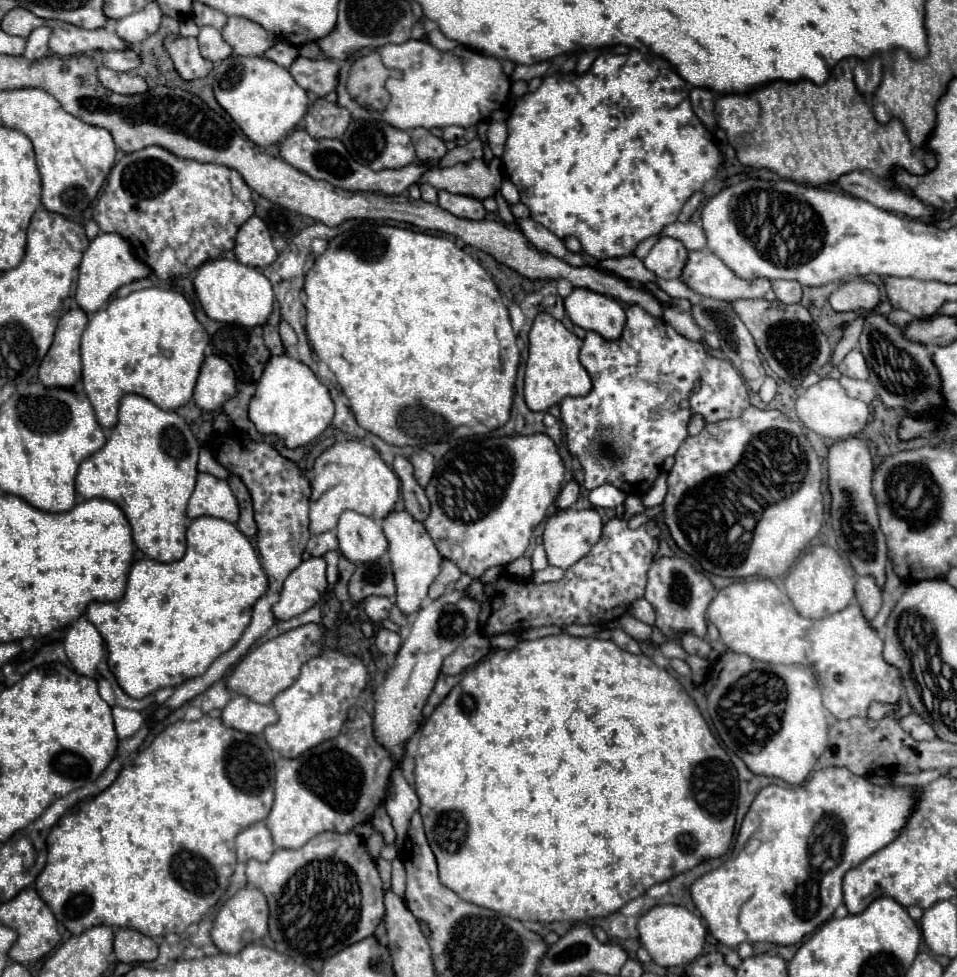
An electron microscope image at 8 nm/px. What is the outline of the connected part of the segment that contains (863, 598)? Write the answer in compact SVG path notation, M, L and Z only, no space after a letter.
M860 576L856 582L856 602L862 608L862 614L866 620L872 620L880 606L882 606L882 592L876 586L872 576Z

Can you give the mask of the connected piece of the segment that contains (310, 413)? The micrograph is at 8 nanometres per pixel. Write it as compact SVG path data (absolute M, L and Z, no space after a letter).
M282 354L272 356L266 364L256 394L252 396L248 418L260 434L278 436L284 440L286 448L294 450L310 444L328 428L334 418L334 402L328 394L328 388L306 364Z

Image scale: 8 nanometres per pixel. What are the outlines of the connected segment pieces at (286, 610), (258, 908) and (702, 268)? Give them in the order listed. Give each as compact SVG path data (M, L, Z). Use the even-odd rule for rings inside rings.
M310 558L302 562L284 582L280 600L272 606L276 620L290 620L312 608L326 592L326 560Z
M242 888L216 914L212 928L212 942L224 954L238 954L244 946L258 942L266 934L268 934L268 904L264 894L256 888Z
M696 250L690 252L688 262L682 270L682 280L688 284L688 288L692 288L694 292L708 296L708 298L718 298L718 300L740 300L740 298L748 298L748 300L758 300L764 298L764 294L770 290L770 280L766 278L756 278L756 280L742 280L738 278L716 254L708 252L708 250Z

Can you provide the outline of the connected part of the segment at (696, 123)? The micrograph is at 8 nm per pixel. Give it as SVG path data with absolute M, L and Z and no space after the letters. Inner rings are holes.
M632 50L626 56L620 54L600 54L596 58L596 64L592 64L592 68L578 76L574 72L570 74L554 74L544 78L542 86L532 92L526 94L512 110L512 116L508 118L508 140L504 144L504 156L502 156L502 166L504 166L504 176L518 188L520 192L520 200L528 206L530 210L530 218L542 226L546 226L550 232L554 232L558 238L568 238L568 236L576 236L582 244L582 250L586 254L590 254L596 260L606 260L606 258L622 258L622 256L632 256L636 246L658 234L664 226L676 222L684 202L698 190L702 190L702 186L708 182L708 178L718 174L718 168L722 164L722 156L718 152L716 140L714 136L702 126L702 122L694 116L690 102L688 102L688 88L686 82L672 70L672 66L658 58L658 56L648 56L642 54L638 50Z

